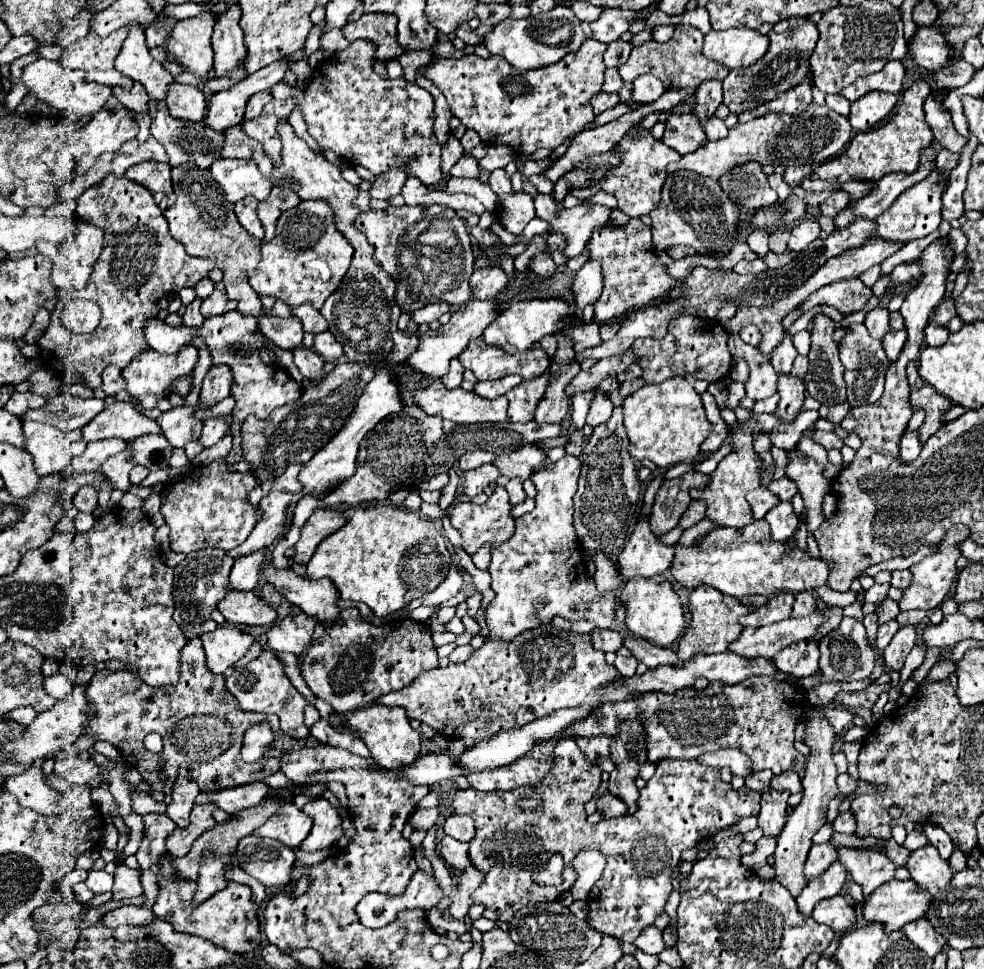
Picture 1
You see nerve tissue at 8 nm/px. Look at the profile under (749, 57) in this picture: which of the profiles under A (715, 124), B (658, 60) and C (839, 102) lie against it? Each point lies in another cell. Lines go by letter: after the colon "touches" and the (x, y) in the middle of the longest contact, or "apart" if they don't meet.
A: apart
B: touches (710, 58)
C: apart

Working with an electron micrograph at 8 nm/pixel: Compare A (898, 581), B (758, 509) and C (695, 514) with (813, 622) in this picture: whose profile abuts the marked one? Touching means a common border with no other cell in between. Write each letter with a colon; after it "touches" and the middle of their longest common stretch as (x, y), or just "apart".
A: apart
B: apart
C: apart

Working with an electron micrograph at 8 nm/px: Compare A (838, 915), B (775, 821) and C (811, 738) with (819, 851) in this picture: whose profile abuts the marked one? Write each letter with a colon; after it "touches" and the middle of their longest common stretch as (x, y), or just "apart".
A: apart
B: apart
C: touches (805, 863)

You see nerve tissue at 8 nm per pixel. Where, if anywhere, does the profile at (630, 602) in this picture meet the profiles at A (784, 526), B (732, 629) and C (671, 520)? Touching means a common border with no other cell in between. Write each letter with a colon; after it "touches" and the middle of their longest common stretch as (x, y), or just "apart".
A: apart
B: touches (683, 631)
C: apart

